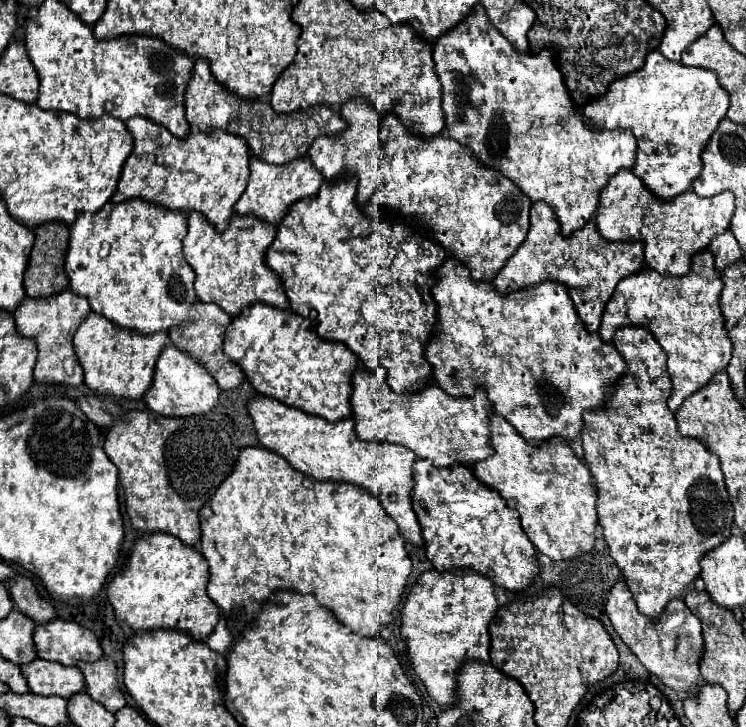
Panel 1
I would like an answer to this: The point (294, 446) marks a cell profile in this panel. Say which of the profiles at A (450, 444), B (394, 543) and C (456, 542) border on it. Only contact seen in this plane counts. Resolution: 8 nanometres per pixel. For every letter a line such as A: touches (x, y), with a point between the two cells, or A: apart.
A: touches (381, 441)
B: touches (371, 494)
C: touches (412, 506)

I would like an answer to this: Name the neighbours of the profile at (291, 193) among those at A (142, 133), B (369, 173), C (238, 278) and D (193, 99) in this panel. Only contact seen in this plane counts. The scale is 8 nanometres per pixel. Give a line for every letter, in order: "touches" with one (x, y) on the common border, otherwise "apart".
A: touches (247, 183)
B: touches (315, 167)
C: touches (256, 216)
D: touches (276, 163)

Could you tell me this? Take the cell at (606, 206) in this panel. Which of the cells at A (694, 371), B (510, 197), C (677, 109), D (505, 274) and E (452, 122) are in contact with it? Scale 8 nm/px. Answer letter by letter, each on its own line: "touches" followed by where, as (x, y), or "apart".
A: touches (675, 275)
B: apart
C: touches (654, 192)
D: touches (620, 240)
E: touches (605, 185)

